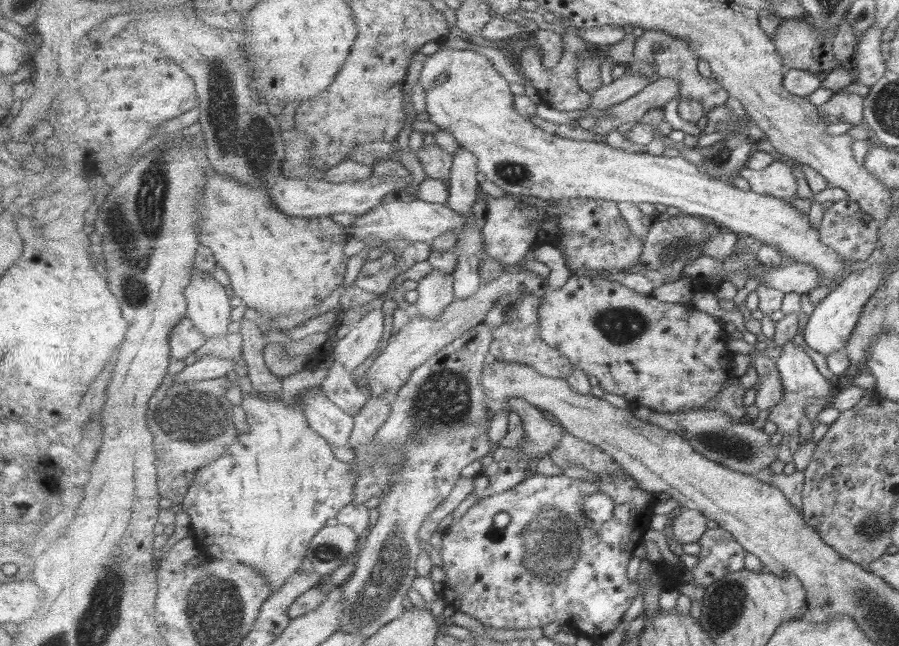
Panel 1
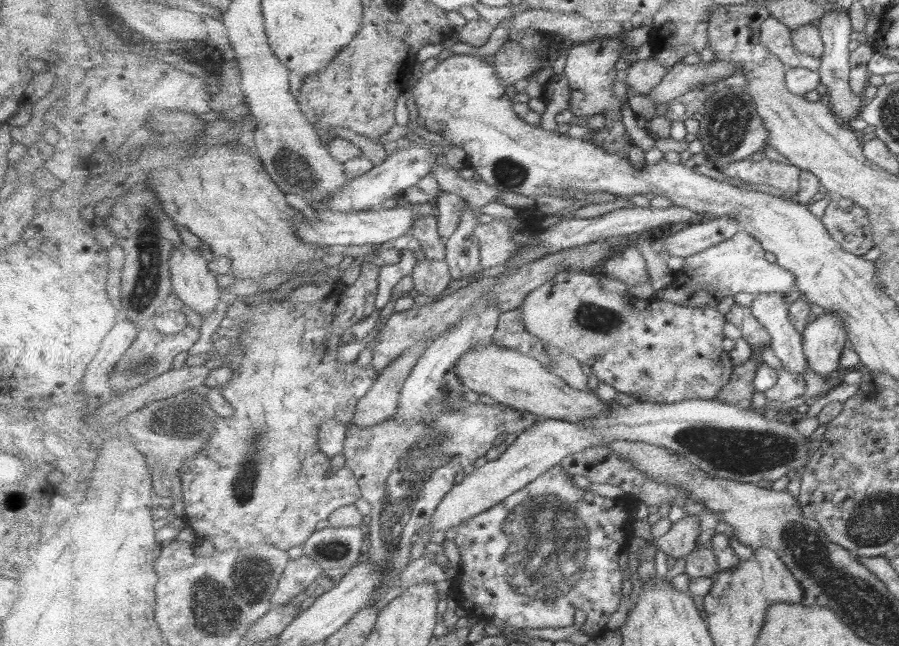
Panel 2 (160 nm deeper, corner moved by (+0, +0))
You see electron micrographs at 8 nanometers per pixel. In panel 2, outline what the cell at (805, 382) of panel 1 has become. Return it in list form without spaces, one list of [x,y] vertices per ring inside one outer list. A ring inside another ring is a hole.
[[[767,293],[754,297],[751,303],[752,314],[772,336],[771,348],[781,360],[783,368],[789,372],[802,375],[805,374],[805,370],[808,367],[808,358],[804,353],[804,339],[802,334],[797,332],[792,320],[789,319],[789,304],[785,302],[785,296],[787,296],[787,293]]]

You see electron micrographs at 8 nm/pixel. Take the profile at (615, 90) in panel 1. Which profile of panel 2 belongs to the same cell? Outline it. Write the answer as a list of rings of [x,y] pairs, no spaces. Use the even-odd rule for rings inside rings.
[[[654,56],[635,61],[627,69],[624,81],[636,93],[647,95],[668,75],[670,67],[661,64]]]

